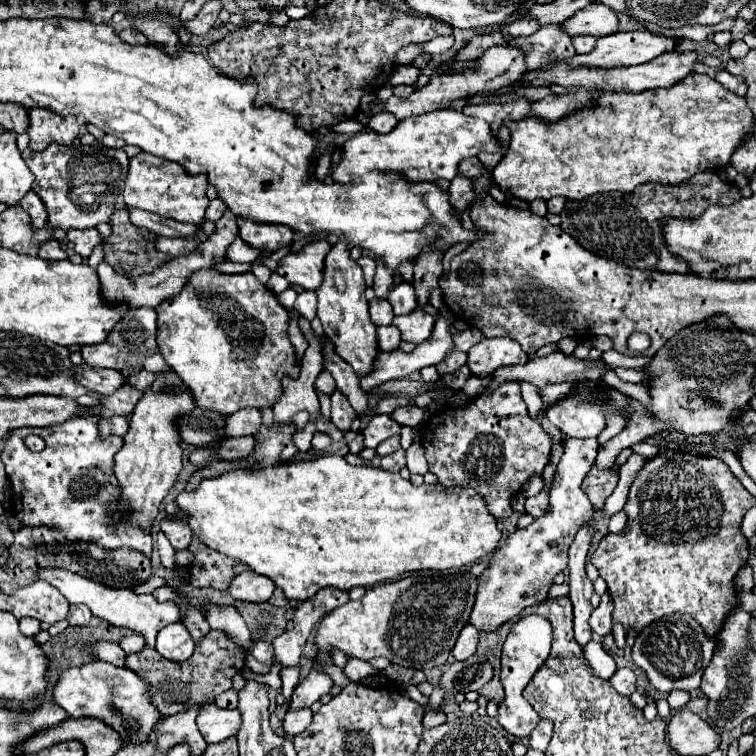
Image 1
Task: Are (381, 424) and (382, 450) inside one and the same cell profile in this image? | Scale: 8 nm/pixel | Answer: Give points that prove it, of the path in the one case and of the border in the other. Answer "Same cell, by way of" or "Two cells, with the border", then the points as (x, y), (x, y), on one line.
Two cells, with the border (376, 449), (377, 446), (379, 446), (381, 442), (387, 440), (387, 438), (390, 438), (391, 436), (400, 435)

